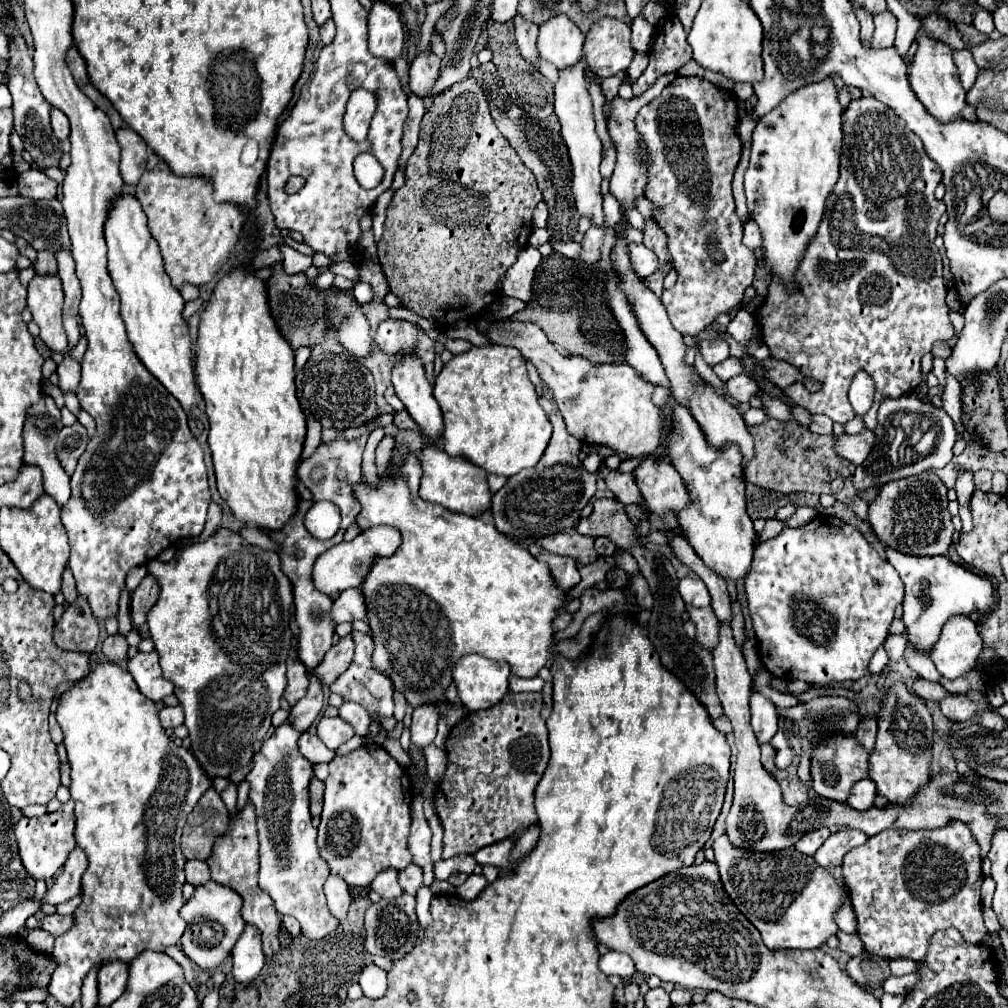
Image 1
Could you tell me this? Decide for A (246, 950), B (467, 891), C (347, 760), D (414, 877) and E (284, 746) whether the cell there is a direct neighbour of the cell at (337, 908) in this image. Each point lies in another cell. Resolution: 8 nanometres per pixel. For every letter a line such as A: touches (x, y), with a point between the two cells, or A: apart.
A: apart
B: apart
C: touches (341, 877)
D: apart
E: touches (326, 899)

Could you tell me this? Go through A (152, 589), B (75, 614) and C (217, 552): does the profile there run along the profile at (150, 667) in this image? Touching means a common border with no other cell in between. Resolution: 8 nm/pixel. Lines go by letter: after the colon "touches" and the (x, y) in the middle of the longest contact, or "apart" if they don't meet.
A: apart
B: apart
C: touches (161, 671)

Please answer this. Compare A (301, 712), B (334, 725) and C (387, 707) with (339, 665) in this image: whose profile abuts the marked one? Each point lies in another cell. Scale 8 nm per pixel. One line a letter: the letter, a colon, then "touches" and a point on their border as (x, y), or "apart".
A: touches (319, 677)
B: apart
C: touches (351, 660)

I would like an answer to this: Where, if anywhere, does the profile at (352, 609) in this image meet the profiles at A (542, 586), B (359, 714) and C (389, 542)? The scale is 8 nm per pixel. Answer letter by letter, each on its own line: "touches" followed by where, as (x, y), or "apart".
A: touches (365, 601)
B: apart
C: touches (350, 587)

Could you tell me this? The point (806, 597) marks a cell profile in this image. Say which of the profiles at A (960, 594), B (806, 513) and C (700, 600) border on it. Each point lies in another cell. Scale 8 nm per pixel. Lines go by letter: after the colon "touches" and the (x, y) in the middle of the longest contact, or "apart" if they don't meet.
A: touches (898, 574)
B: touches (801, 525)
C: apart

